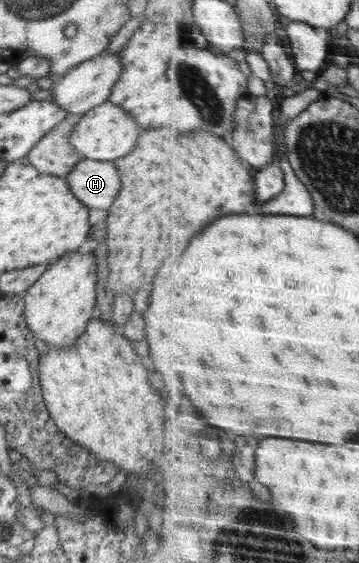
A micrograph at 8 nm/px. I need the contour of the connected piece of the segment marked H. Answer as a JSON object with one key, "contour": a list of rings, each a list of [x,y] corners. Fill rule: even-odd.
{"contour":[[[82,157],[65,179],[74,197],[88,210],[110,209],[121,187],[113,161],[96,161]]]}

